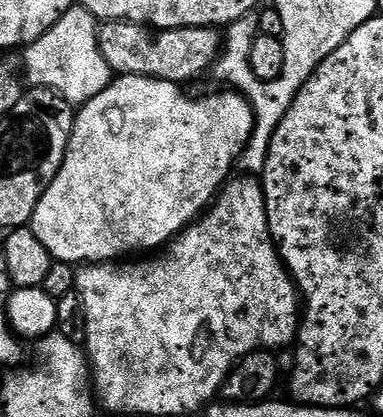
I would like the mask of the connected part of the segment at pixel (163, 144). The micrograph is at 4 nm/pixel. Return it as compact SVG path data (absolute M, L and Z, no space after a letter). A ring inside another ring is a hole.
M121 75L113 78L111 85L102 89L102 93L98 93L98 97L94 97L75 112L72 121L72 136L68 142L60 171L46 189L42 201L38 201L30 224L32 232L36 234L38 241L42 241L42 245L46 245L53 260L73 265L87 265L89 263L110 263L123 260L125 257L136 257L141 253L155 252L171 243L180 232L196 222L216 202L216 196L219 195L221 187L229 182L230 176L233 174L233 172L231 173L232 166L235 163L237 166L238 160L247 149L256 124L252 107L245 95L231 89L220 90L224 91L218 92L217 95L208 95L205 99L195 99L192 95L184 95L185 88L179 83L162 81L145 75Z

